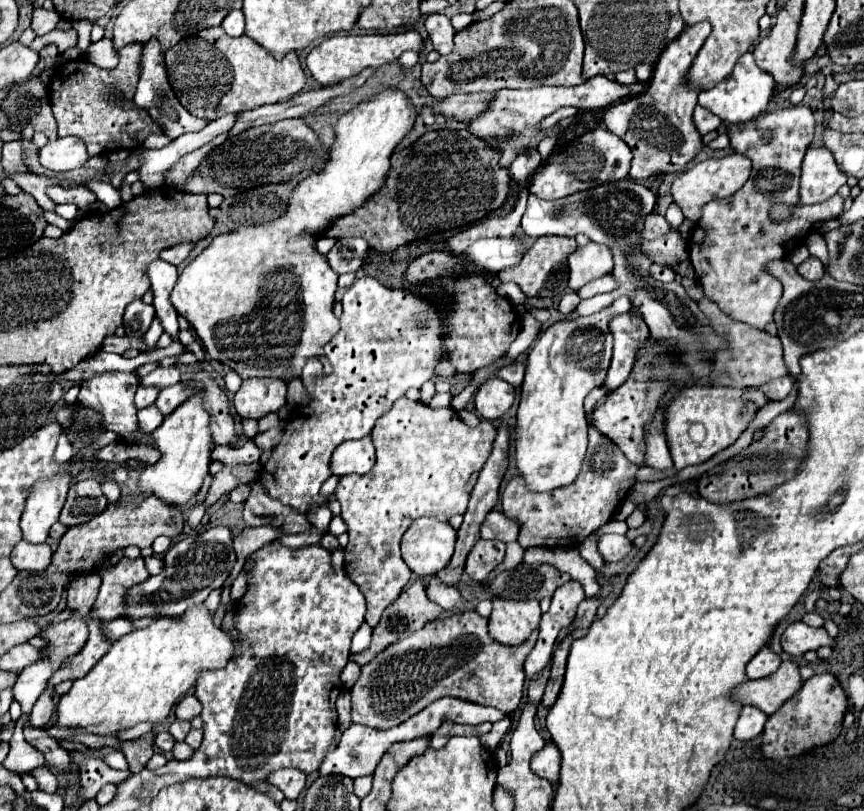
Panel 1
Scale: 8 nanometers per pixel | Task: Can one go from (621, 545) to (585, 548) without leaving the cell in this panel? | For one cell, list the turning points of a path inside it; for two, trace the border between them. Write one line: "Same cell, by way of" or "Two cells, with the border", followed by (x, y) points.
Two cells, with the border (600, 538), (600, 552), (602, 559), (605, 562)

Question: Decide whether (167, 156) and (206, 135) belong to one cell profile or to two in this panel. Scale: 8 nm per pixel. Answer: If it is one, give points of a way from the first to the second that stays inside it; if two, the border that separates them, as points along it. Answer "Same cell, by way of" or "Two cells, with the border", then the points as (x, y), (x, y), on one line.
Same cell, by way of (169, 154)

